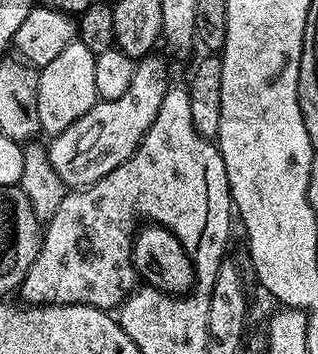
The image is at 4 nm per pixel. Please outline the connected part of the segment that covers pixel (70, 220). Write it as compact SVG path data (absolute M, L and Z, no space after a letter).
M171 84L167 88L160 111L156 111L156 119L152 119L152 127L148 127L144 139L136 147L134 154L124 163L120 163L120 167L116 167L111 173L104 175L104 179L100 179L95 185L78 187L73 191L67 192L64 203L60 203L60 211L56 211L56 215L52 215L52 219L48 223L48 232L45 234L45 244L43 244L42 250L36 255L32 267L28 267L28 275L24 275L20 286L21 300L27 305L91 305L93 309L117 310L136 288L136 274L132 263L132 247L134 246L134 234L136 232L134 220L137 217L146 217L142 219L149 219L151 222L163 225L171 233L175 233L180 239L186 254L189 257L199 257L200 263L198 265L206 277L207 286L216 283L216 275L220 271L224 258L227 256L226 244L230 241L230 217L232 221L230 184L228 183L226 168L224 167L224 159L220 155L217 144L211 138L200 136L192 123L190 91L185 84Z

